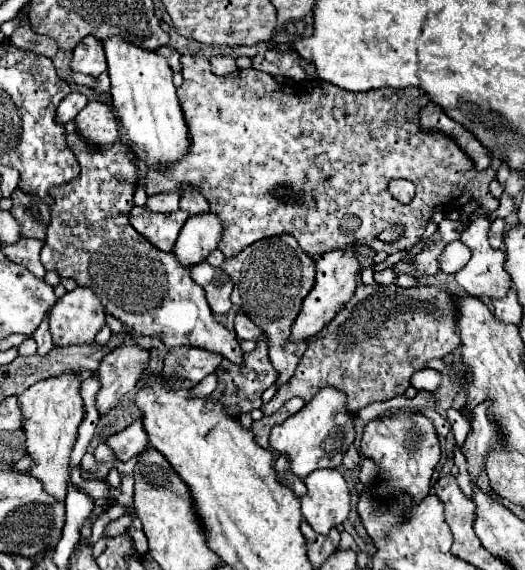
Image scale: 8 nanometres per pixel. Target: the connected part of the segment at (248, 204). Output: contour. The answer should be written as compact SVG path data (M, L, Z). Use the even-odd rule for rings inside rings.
M183 54L183 84L179 86L177 96L181 100L183 114L187 116L187 122L189 122L189 132L191 132L193 146L191 146L189 154L177 166L173 166L173 170L165 170L165 174L161 174L161 170L149 170L149 166L145 166L145 162L139 160L137 162L139 176L147 176L147 194L157 194L157 192L167 192L167 190L175 190L175 192L181 194L181 190L185 190L185 184L201 186L201 190L205 190L205 196L209 198L211 210L215 210L219 214L219 218L223 220L223 240L219 242L219 250L227 258L239 254L245 246L249 246L257 240L263 240L263 238L269 238L269 236L281 236L281 234L295 236L299 246L307 254L311 254L313 258L317 258L319 254L337 250L337 248L345 248L345 246L367 246L375 252L385 250L387 254L395 254L395 252L401 252L405 248L411 248L423 236L429 218L437 210L447 214L451 210L461 208L465 202L477 202L487 212L493 212L499 206L497 198L493 198L491 192L489 192L489 182L495 178L495 170L477 172L473 162L469 162L469 158L465 158L465 152L461 152L455 142L449 142L449 138L445 138L443 134L425 134L419 128L417 114L419 114L419 108L423 108L429 102L429 96L423 94L417 88L405 88L405 90L379 88L379 90L369 90L369 92L347 92L347 90L337 88L329 82L321 82L319 78L303 80L303 82L295 82L295 84L277 84L273 76L269 76L265 72L259 72L255 68L235 70L229 76L215 76L209 70L207 58L203 58L199 54ZM391 178L407 178L407 180L413 180L417 184L417 194L409 204L399 204L391 198L391 194L387 192L387 184L389 184ZM283 184L289 188L287 198L277 196L277 188L283 186ZM391 226L403 226L403 238L399 238L395 242L377 240L377 234L381 234L383 230L387 230Z

